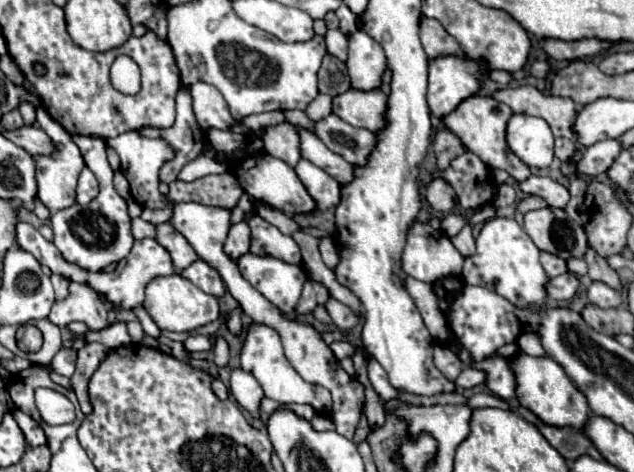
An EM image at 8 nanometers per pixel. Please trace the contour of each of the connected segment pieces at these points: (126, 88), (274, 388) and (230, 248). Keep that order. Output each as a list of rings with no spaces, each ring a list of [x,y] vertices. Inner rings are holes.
[[[121,59],[111,65],[111,83],[125,95],[135,95],[141,89],[141,75],[133,61]]]
[[[259,323],[249,325],[247,337],[245,337],[245,343],[241,349],[241,369],[249,371],[259,381],[259,385],[263,387],[265,397],[269,397],[277,403],[283,403],[283,405],[307,403],[307,405],[313,405],[317,413],[331,413],[332,398],[330,392],[320,385],[312,385],[301,378],[297,371],[291,367],[291,363],[287,361],[277,331],[267,327],[267,325],[259,325]]]
[[[241,221],[241,223],[231,227],[223,249],[225,249],[225,253],[233,261],[237,261],[241,255],[245,255],[249,251],[249,241],[251,241],[251,237],[249,237],[249,225],[247,225],[247,221]]]

